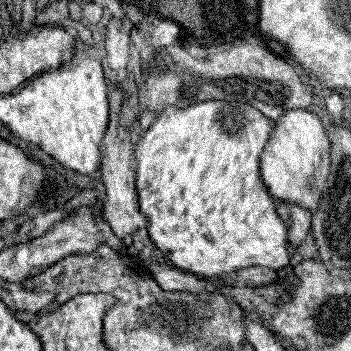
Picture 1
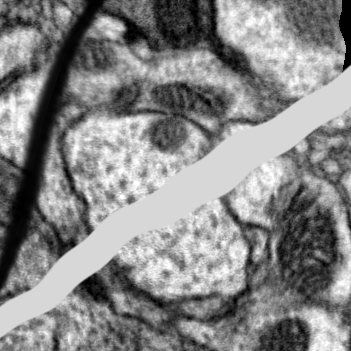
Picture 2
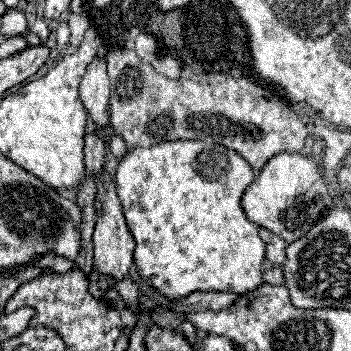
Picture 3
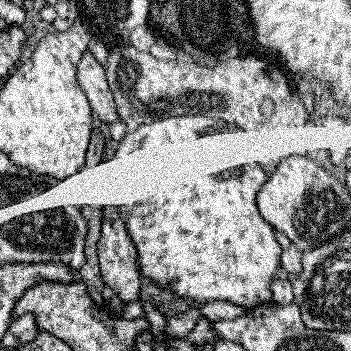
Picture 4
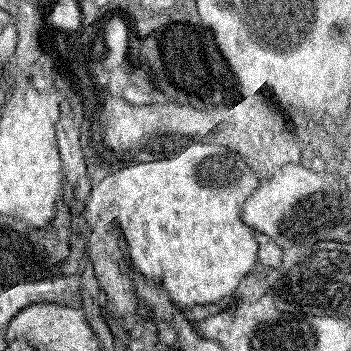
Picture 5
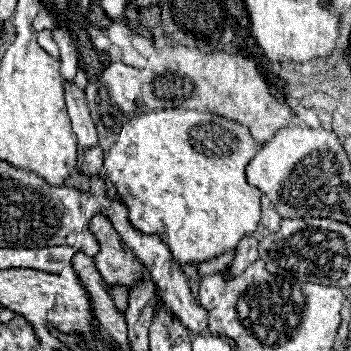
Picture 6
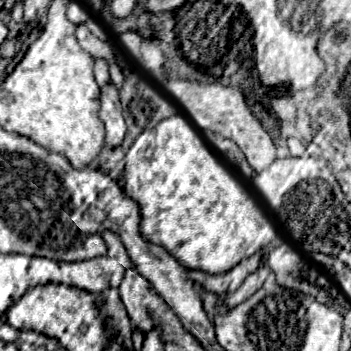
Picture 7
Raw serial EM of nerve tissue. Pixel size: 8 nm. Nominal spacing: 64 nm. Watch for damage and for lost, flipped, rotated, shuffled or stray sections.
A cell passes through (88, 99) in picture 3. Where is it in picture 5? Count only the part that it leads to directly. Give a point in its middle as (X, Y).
(68, 135)

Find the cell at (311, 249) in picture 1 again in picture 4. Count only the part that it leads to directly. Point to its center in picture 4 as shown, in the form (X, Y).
(283, 291)

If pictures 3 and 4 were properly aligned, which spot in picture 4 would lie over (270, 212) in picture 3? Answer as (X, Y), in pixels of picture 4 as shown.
(281, 211)

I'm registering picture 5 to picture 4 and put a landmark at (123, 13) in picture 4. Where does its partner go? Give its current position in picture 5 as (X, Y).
(101, 52)

